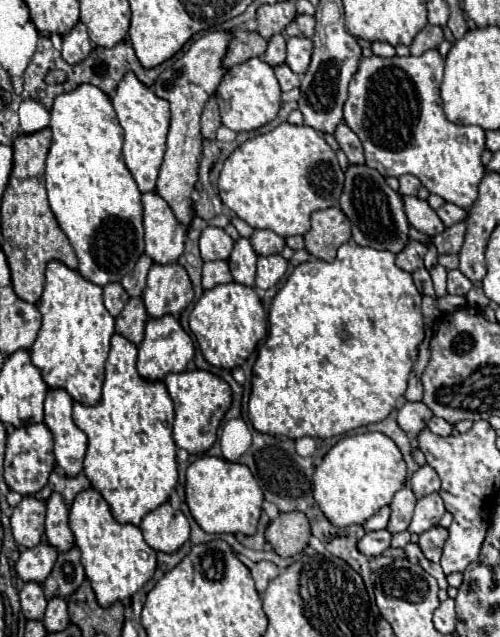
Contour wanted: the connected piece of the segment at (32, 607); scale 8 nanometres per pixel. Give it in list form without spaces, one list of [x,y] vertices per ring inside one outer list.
[[[35,581],[25,583],[21,593],[19,593],[19,599],[21,599],[21,609],[23,609],[27,619],[37,619],[37,621],[43,619],[47,599],[45,599],[43,589],[41,589],[39,583],[35,583]]]

